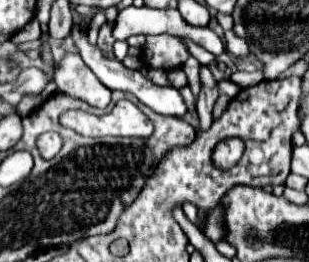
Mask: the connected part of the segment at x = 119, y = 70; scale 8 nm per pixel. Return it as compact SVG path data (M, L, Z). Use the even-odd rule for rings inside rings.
M72 26L70 30L70 36L78 48L78 54L82 56L82 60L92 68L92 72L100 78L100 82L110 88L110 90L120 90L120 92L130 92L134 94L142 104L146 104L150 110L154 110L156 114L164 114L164 116L178 116L182 118L186 114L186 106L184 106L184 100L180 96L180 92L176 88L162 88L162 86L156 86L154 82L150 82L144 74L140 74L138 70L130 70L126 68L122 62L118 60L110 60L110 58L104 58L102 50L98 46L92 46L88 42L88 36L86 32L80 28L80 26Z

